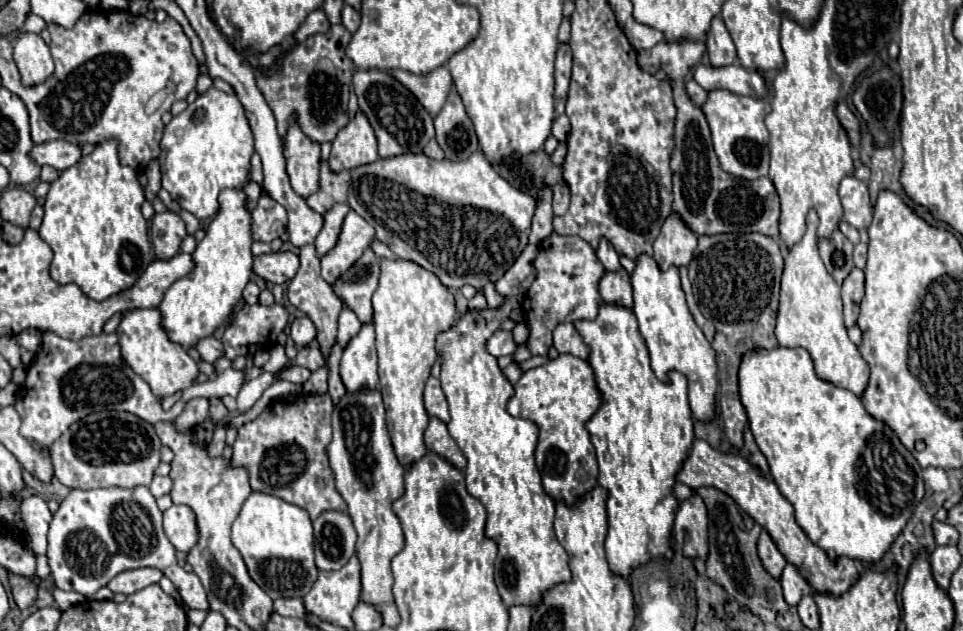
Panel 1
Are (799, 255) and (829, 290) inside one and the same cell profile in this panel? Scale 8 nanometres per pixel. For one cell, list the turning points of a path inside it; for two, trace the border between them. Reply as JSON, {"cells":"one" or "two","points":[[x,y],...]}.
{"cells":"one","points":[[816,269]]}

